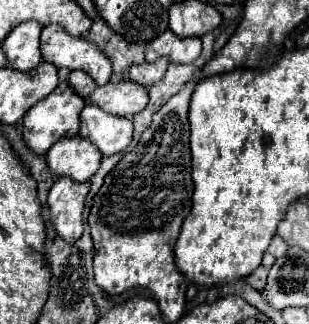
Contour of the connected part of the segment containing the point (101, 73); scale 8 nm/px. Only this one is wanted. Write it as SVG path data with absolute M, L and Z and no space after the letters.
M45 26L41 32L41 56L45 62L87 72L97 86L103 86L111 78L111 62L91 46L85 38L69 36L61 26Z

